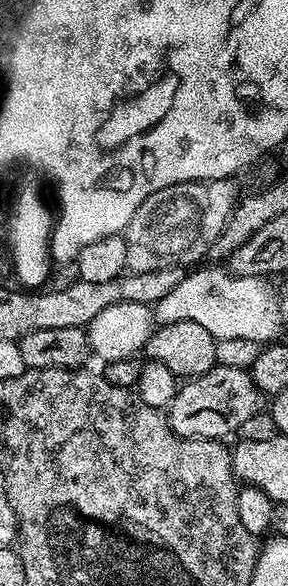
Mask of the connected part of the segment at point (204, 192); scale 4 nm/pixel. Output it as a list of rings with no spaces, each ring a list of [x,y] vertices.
[[[210,179],[208,183],[167,185],[151,193],[123,232],[127,245],[126,268],[132,273],[147,273],[198,264],[199,259],[212,252],[213,242],[221,235],[229,214],[239,202],[235,184],[233,179]]]

